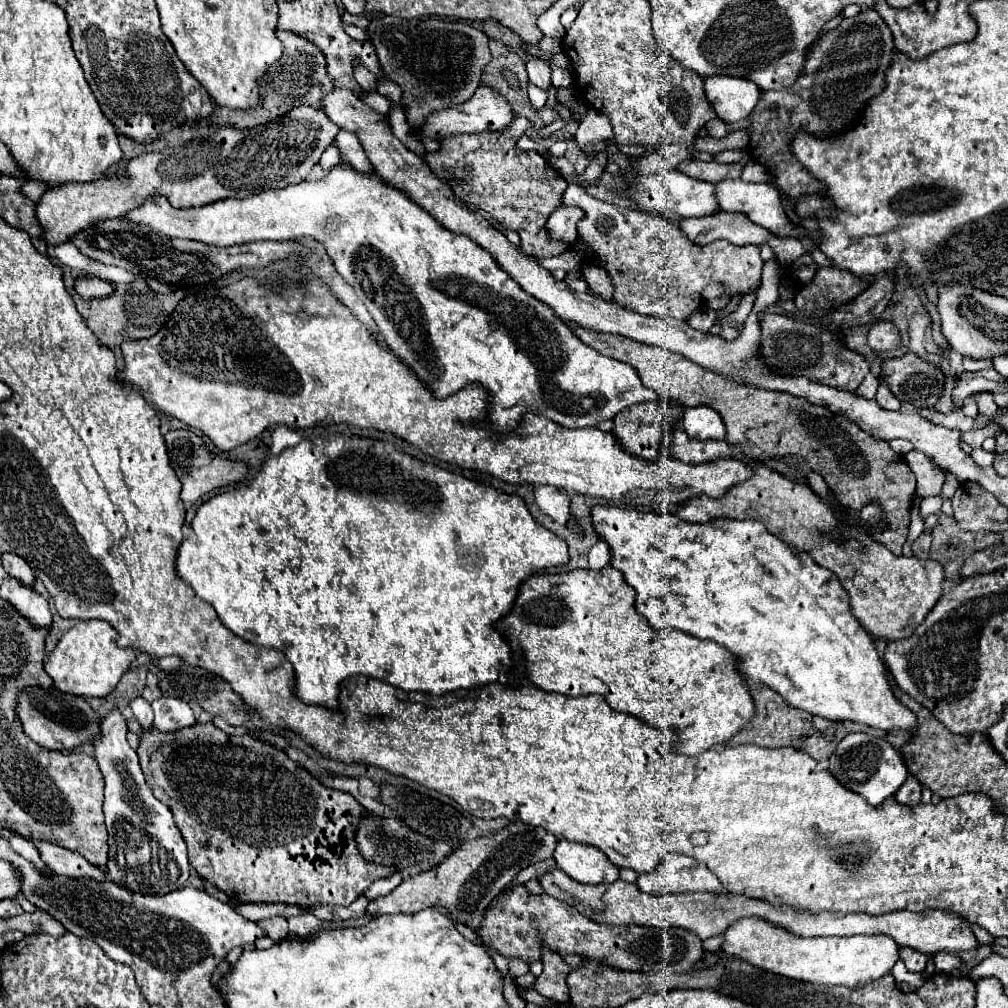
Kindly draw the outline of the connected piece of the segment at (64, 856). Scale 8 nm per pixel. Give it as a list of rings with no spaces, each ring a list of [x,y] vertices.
[[[35,843],[43,861],[49,865],[49,869],[57,875],[65,875],[69,879],[93,879],[93,881],[105,881],[105,873],[91,865],[81,855],[67,851],[53,843]]]

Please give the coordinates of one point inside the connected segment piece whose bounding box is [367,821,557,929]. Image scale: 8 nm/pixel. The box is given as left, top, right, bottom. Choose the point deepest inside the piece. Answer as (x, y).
(466, 882)

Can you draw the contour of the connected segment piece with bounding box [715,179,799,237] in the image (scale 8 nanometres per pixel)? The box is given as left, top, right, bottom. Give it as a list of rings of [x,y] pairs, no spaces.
[[[741,179],[715,183],[715,199],[721,211],[741,211],[769,229],[775,235],[791,235],[797,237],[799,231],[793,229],[793,223],[787,219],[779,191],[769,183],[745,183]]]

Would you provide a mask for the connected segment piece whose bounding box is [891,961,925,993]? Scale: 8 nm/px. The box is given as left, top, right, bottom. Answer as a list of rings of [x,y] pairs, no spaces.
[[[897,961],[891,973],[893,973],[893,977],[895,977],[897,987],[899,987],[901,991],[907,991],[907,993],[909,993],[909,991],[917,991],[917,989],[923,985],[923,981],[925,981],[925,973],[909,973],[909,971],[905,969],[903,961]]]

